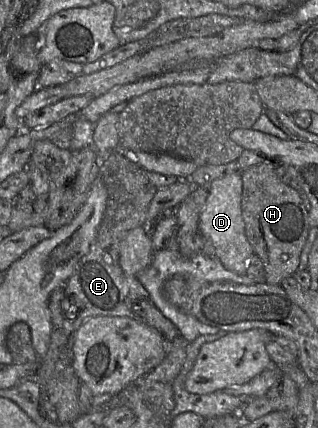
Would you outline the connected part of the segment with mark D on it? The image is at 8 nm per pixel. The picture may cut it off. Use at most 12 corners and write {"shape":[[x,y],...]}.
{"shape":[[242,174],[214,180],[198,231],[215,258],[246,274],[254,255],[241,208]]}

